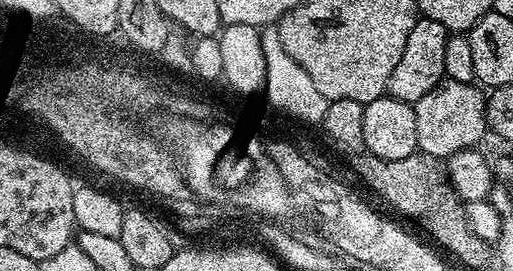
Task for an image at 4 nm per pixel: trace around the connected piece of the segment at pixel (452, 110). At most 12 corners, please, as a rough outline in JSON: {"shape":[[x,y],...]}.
{"shape":[[442,79],[412,102],[418,150],[447,159],[487,137],[486,94]]}

